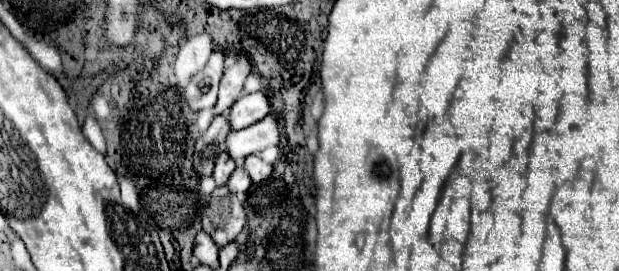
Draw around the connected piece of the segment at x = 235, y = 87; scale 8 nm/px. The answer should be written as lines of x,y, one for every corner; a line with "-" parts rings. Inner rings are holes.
243,55
237,57
235,65
225,69
225,73
221,77
221,85
219,85
219,101
215,105
217,115
223,115
225,111
229,111
231,105
241,97
243,81
249,73
251,73
251,63

